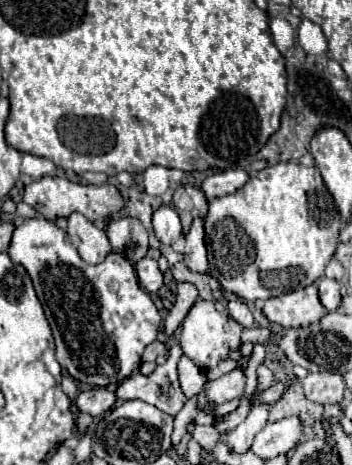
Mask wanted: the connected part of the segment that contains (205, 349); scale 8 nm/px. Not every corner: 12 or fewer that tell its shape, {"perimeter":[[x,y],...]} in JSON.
{"perimeter":[[197,299],[181,325],[181,349],[213,369],[241,345],[243,327]]}

